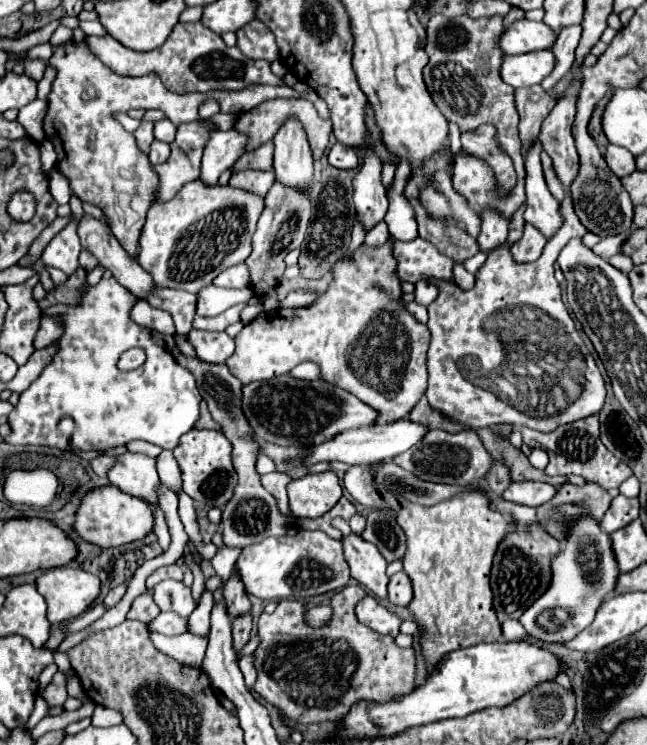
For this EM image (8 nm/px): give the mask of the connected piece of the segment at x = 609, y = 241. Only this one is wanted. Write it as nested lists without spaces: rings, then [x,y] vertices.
[[[624,233],[624,235],[612,235],[612,237],[604,237],[596,247],[592,247],[592,251],[596,255],[600,255],[602,259],[608,259],[612,255],[616,255],[622,247],[622,243],[630,237],[630,233]]]

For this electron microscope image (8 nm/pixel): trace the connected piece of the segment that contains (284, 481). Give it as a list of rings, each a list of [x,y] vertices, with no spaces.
[[[274,471],[274,473],[268,473],[262,477],[262,485],[276,497],[278,505],[282,511],[288,513],[288,497],[286,497],[286,485],[292,481],[292,477],[288,473],[280,473],[280,471]]]

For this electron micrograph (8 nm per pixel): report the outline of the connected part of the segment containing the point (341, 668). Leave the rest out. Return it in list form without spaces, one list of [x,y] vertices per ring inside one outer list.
[[[348,585],[332,597],[334,617],[328,627],[310,629],[304,623],[304,603],[286,599],[280,601],[274,613],[262,613],[258,619],[258,635],[262,643],[256,649],[256,669],[258,677],[252,685],[252,691],[262,697],[266,703],[278,709],[282,715],[282,723],[300,723],[300,725],[314,725],[314,723],[340,723],[344,715],[350,711],[352,705],[358,701],[368,703],[388,703],[406,695],[414,685],[414,649],[402,649],[394,643],[394,637],[380,635],[370,627],[364,627],[354,613],[356,603],[364,597],[364,589],[356,585]]]

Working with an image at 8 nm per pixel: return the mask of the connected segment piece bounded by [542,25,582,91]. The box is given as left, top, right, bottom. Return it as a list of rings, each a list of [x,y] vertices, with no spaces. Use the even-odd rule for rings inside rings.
[[[580,25],[562,27],[556,45],[552,47],[552,53],[556,55],[556,69],[554,69],[554,73],[550,77],[546,77],[542,81],[542,87],[546,91],[550,91],[570,71],[570,67],[574,63],[574,51],[576,51],[578,41],[580,41],[580,33],[582,33]]]

